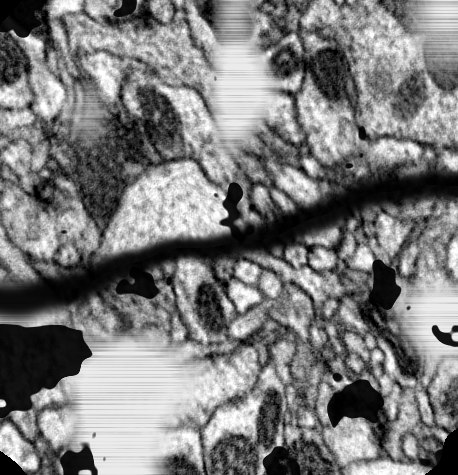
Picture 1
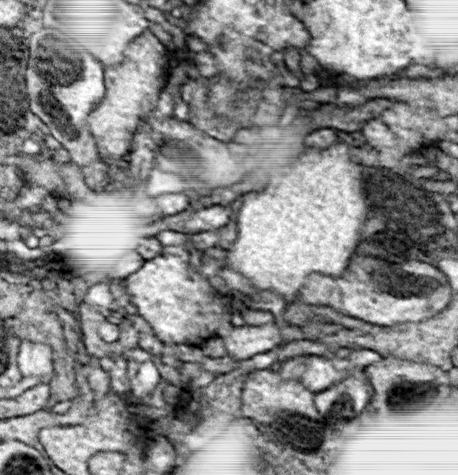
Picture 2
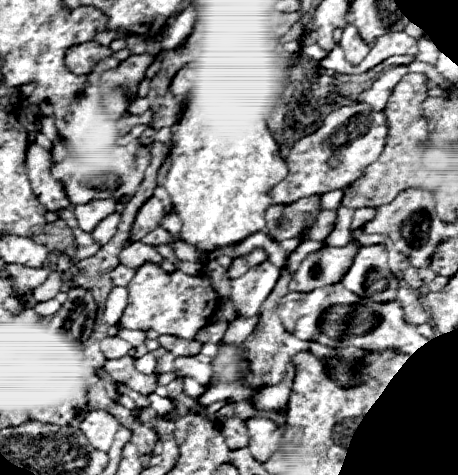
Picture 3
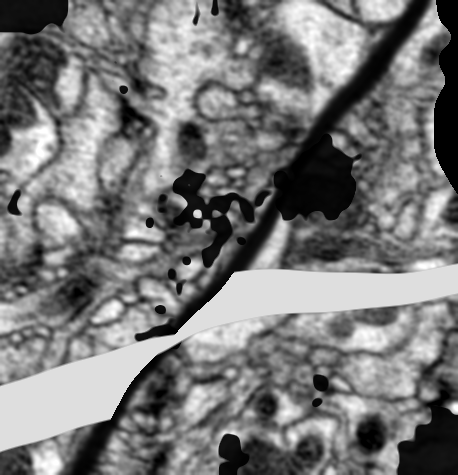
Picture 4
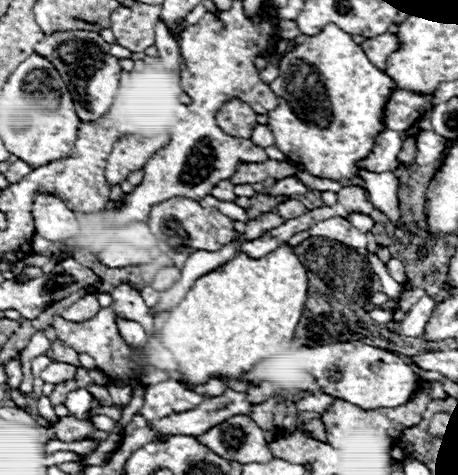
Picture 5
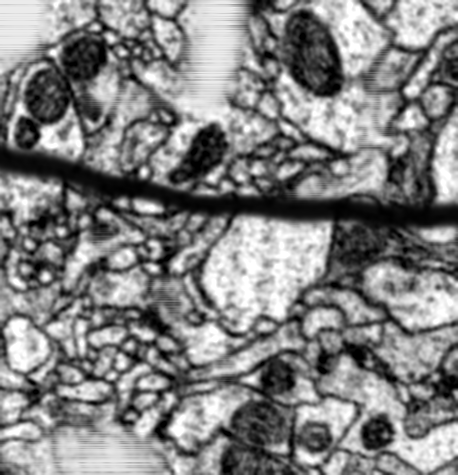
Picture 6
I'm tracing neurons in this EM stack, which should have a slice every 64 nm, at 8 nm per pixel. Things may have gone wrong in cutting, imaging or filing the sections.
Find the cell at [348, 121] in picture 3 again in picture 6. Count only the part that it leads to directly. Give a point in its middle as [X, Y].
[437, 299]

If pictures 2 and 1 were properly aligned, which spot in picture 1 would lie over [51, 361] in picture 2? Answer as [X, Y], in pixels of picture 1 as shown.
[446, 246]

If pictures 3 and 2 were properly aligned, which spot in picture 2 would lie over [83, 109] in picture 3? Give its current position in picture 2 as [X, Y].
[227, 97]

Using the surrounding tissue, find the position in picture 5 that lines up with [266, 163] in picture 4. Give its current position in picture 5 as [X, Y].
[273, 189]

